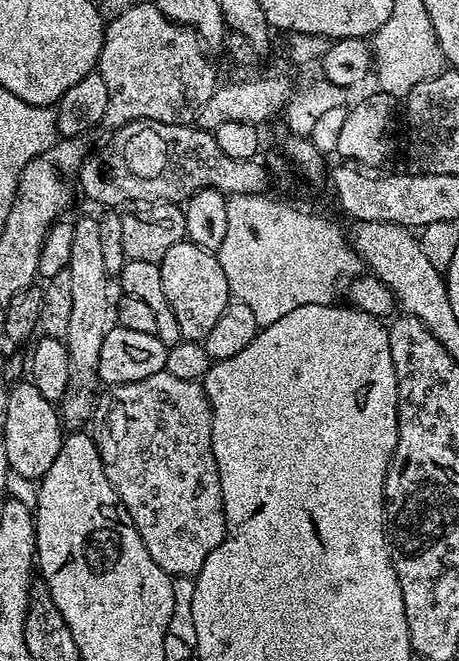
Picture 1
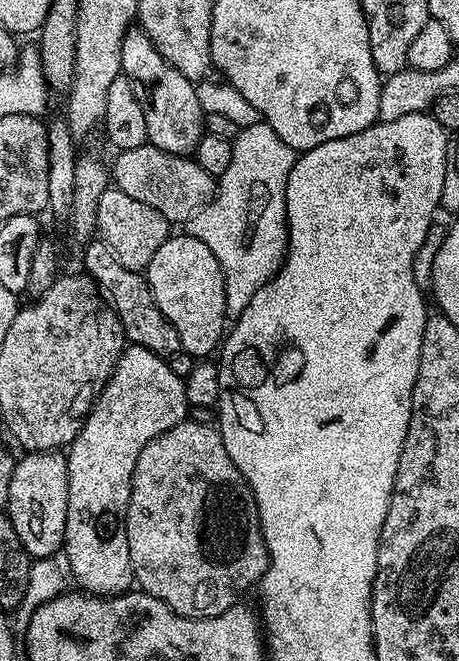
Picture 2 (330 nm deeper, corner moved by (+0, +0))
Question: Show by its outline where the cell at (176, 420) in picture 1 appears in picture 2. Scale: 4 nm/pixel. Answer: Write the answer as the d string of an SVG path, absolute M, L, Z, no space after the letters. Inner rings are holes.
M186 418L178 426L166 430L161 436L150 441L142 450L142 454L138 454L138 462L132 471L132 493L128 503L128 517L124 525L126 526L126 542L130 546L132 575L139 591L147 592L148 595L158 598L171 612L177 612L179 616L205 620L230 610L243 597L240 595L247 588L255 589L259 585L260 579L268 569L268 551L260 525L260 511L256 505L256 496L252 488L238 470L238 466L230 462L230 454L226 454L226 446L222 442L219 431L213 425L211 428L208 424L199 424L198 421L192 419Z

